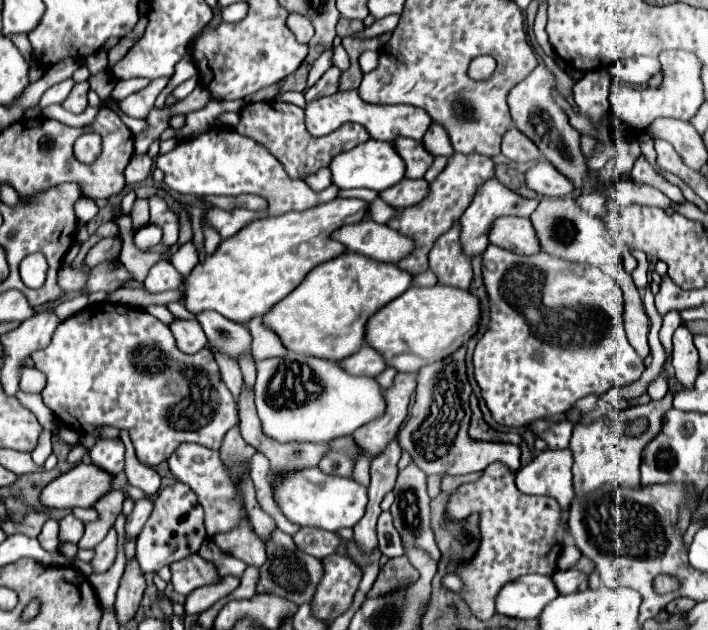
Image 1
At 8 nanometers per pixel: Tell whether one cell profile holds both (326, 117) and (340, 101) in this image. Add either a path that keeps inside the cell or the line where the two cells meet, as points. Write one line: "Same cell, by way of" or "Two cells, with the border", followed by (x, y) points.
Same cell, by way of (336, 109)

